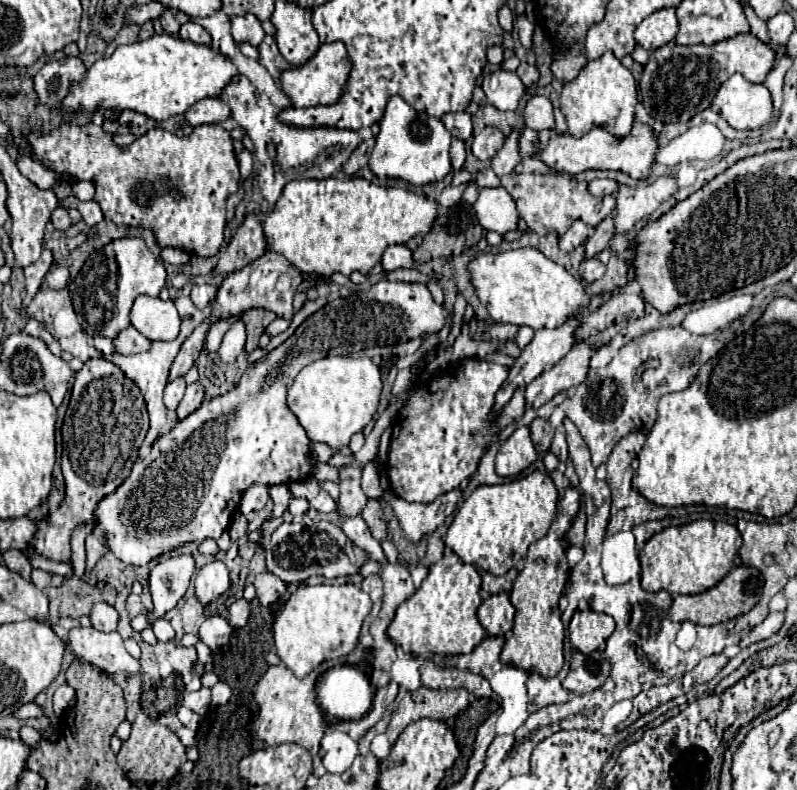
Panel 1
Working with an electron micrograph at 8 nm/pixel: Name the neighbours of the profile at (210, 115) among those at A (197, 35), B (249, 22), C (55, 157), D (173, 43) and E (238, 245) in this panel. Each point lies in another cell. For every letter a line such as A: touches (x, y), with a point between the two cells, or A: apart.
A: apart
B: apart
C: touches (206, 124)
D: touches (199, 99)
E: apart

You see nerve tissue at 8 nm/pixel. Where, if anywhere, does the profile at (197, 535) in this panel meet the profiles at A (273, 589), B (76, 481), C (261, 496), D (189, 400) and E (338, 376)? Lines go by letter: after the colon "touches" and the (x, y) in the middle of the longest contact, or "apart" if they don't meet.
A: apart
B: touches (111, 492)
C: touches (245, 491)
D: touches (193, 410)
E: touches (292, 380)

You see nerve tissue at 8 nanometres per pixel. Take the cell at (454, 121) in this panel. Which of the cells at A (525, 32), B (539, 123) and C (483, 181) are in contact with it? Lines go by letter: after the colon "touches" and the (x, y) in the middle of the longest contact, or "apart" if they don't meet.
A: apart
B: apart
C: apart

